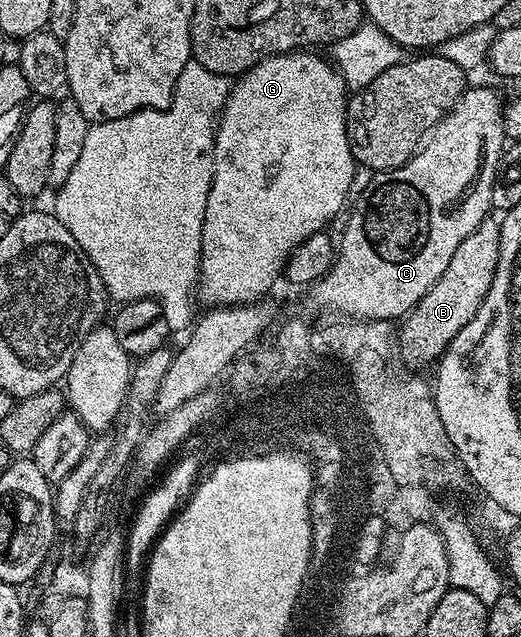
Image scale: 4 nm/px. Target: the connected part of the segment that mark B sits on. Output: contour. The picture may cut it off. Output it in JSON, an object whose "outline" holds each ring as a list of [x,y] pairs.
{"outline":[[[487,218],[460,242],[456,254],[452,254],[452,262],[448,262],[444,274],[436,278],[436,282],[426,291],[424,298],[410,312],[406,313],[402,324],[402,352],[410,364],[430,364],[442,356],[446,348],[472,322],[476,310],[480,310],[480,302],[488,294],[488,286],[492,286],[492,278],[496,274],[496,262],[500,250],[501,223],[497,219]]]}

